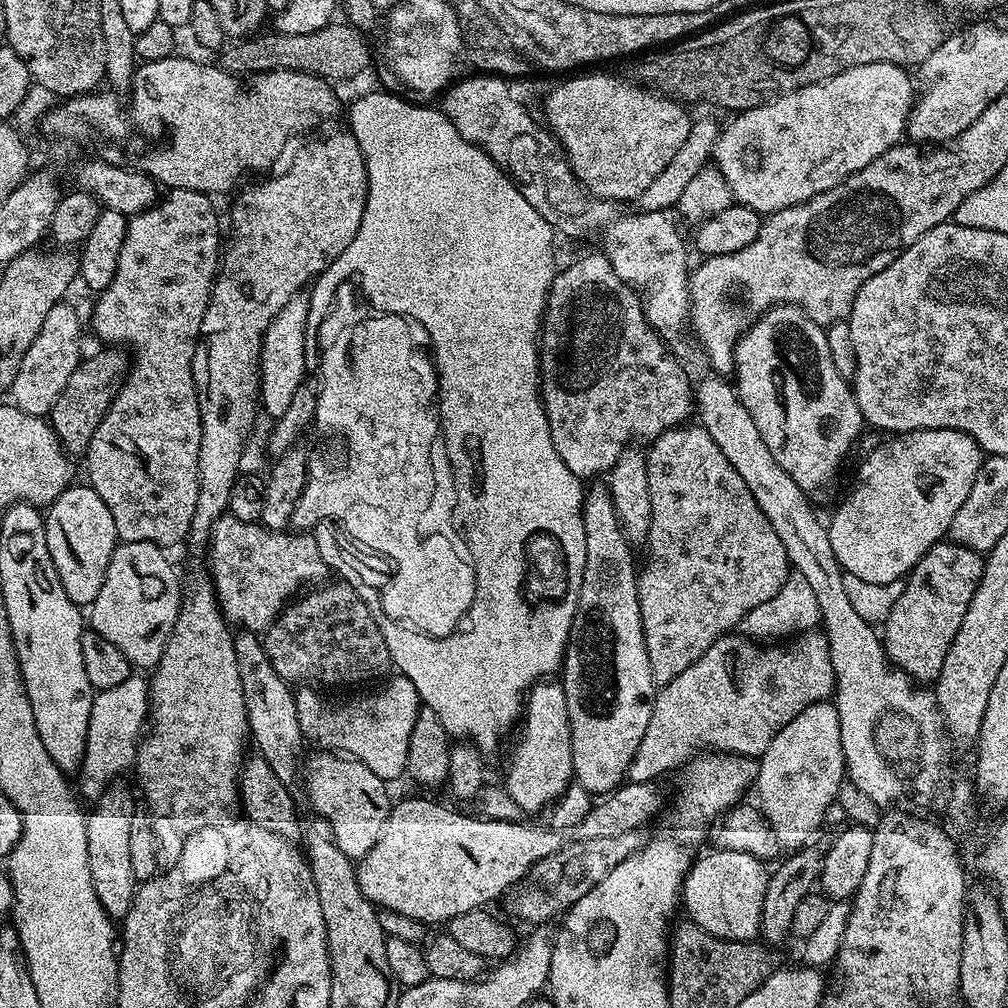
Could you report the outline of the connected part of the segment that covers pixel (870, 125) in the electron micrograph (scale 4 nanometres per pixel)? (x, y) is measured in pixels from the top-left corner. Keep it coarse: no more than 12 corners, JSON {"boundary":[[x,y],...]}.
{"boundary":[[870,62],[737,111],[733,201],[806,202],[905,139],[907,67]]}

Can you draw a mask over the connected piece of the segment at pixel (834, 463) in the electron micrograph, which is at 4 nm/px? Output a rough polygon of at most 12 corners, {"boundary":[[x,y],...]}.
{"boundary":[[793,304],[736,343],[736,393],[805,494],[866,428]]}

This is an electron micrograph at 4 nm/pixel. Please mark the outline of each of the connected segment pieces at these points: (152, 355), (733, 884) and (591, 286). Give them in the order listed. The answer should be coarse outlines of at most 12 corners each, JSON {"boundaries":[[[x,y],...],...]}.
{"boundaries":[[[213,197],[128,221],[92,328],[131,352],[86,453],[123,542],[189,539]],[[711,850],[684,879],[687,919],[755,941],[765,861]],[[603,254],[557,271],[540,391],[600,478],[694,412],[694,384]]]}

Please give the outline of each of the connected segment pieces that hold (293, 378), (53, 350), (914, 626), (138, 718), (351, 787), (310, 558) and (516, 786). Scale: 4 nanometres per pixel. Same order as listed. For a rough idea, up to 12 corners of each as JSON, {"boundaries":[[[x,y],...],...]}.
{"boundaries":[[[295,296],[264,332],[260,402],[286,414],[305,383],[307,299]],[[61,302],[26,350],[16,408],[49,415],[82,359],[80,320]],[[941,542],[882,624],[888,659],[934,682],[985,557]],[[134,674],[92,697],[78,792],[95,802],[127,768],[150,720]],[[316,750],[302,784],[338,850],[359,862],[393,797],[370,766]],[[225,514],[207,545],[233,625],[263,633],[325,579],[304,530]],[[563,683],[529,688],[502,786],[521,813],[574,780]]]}

